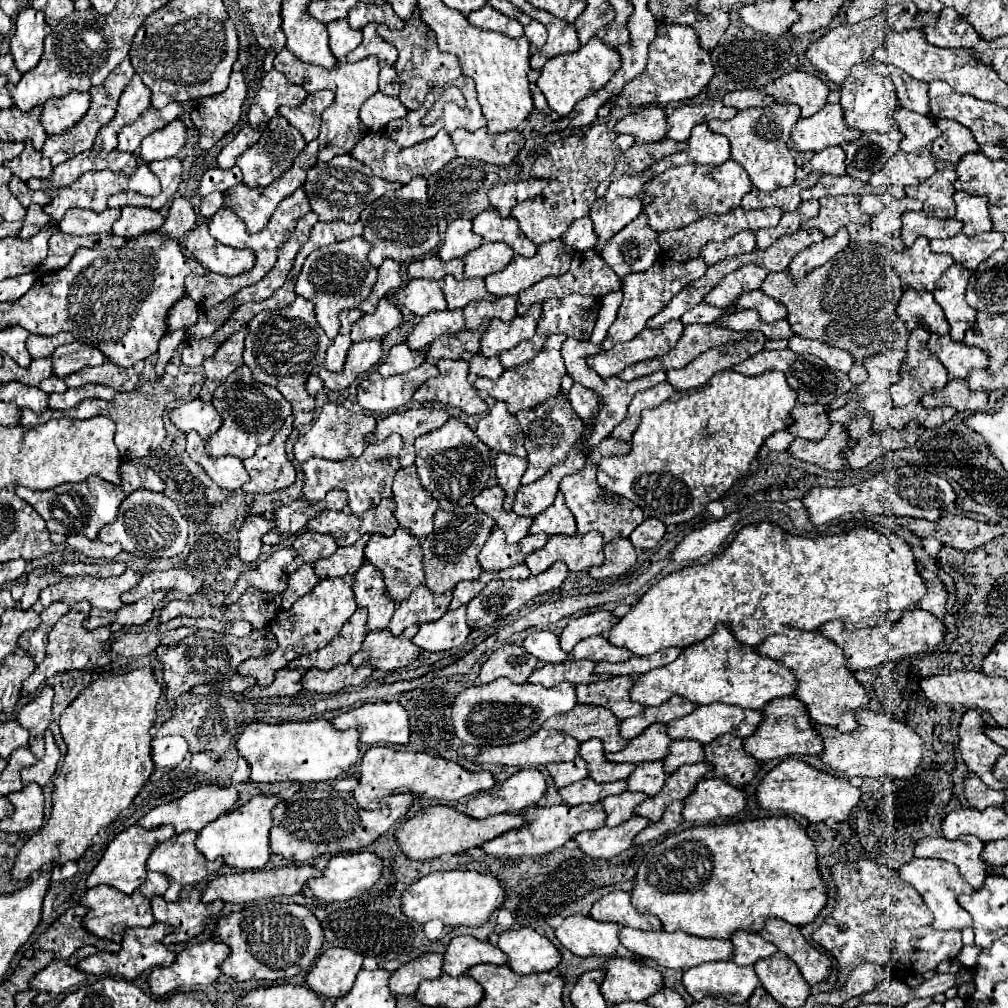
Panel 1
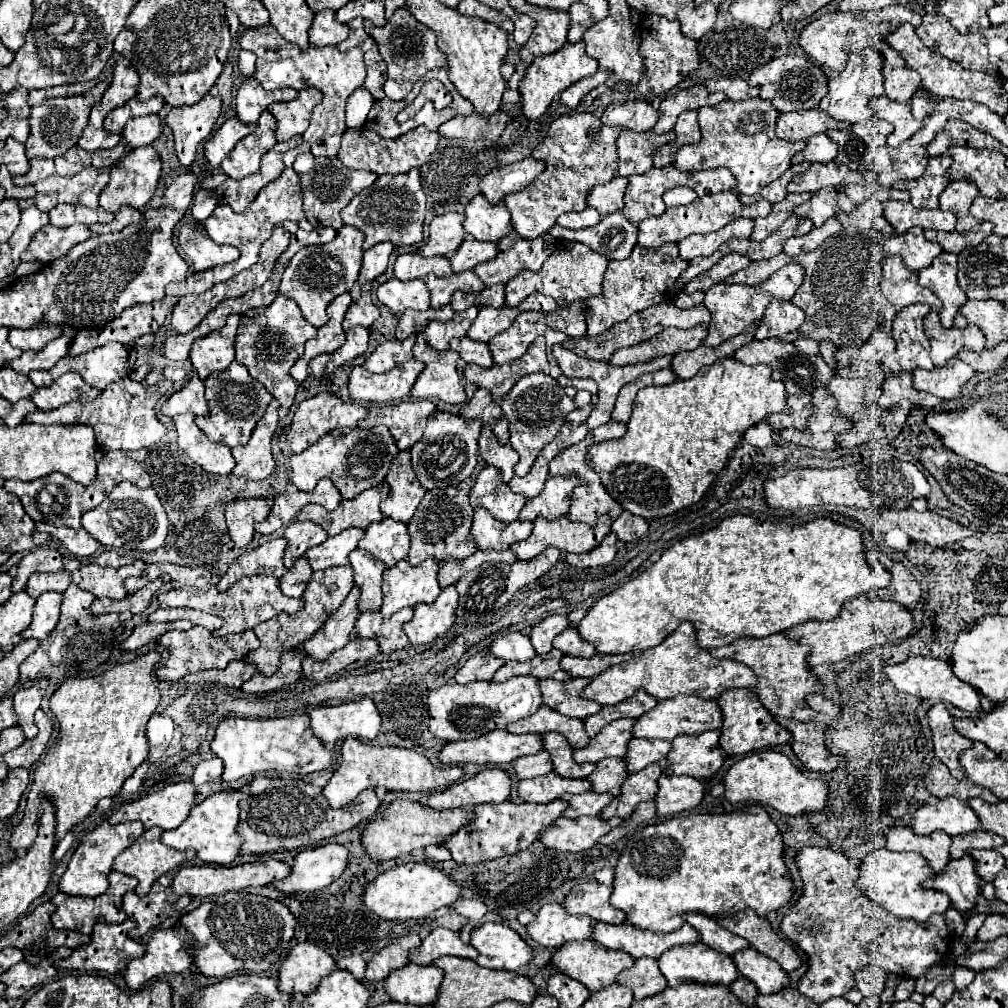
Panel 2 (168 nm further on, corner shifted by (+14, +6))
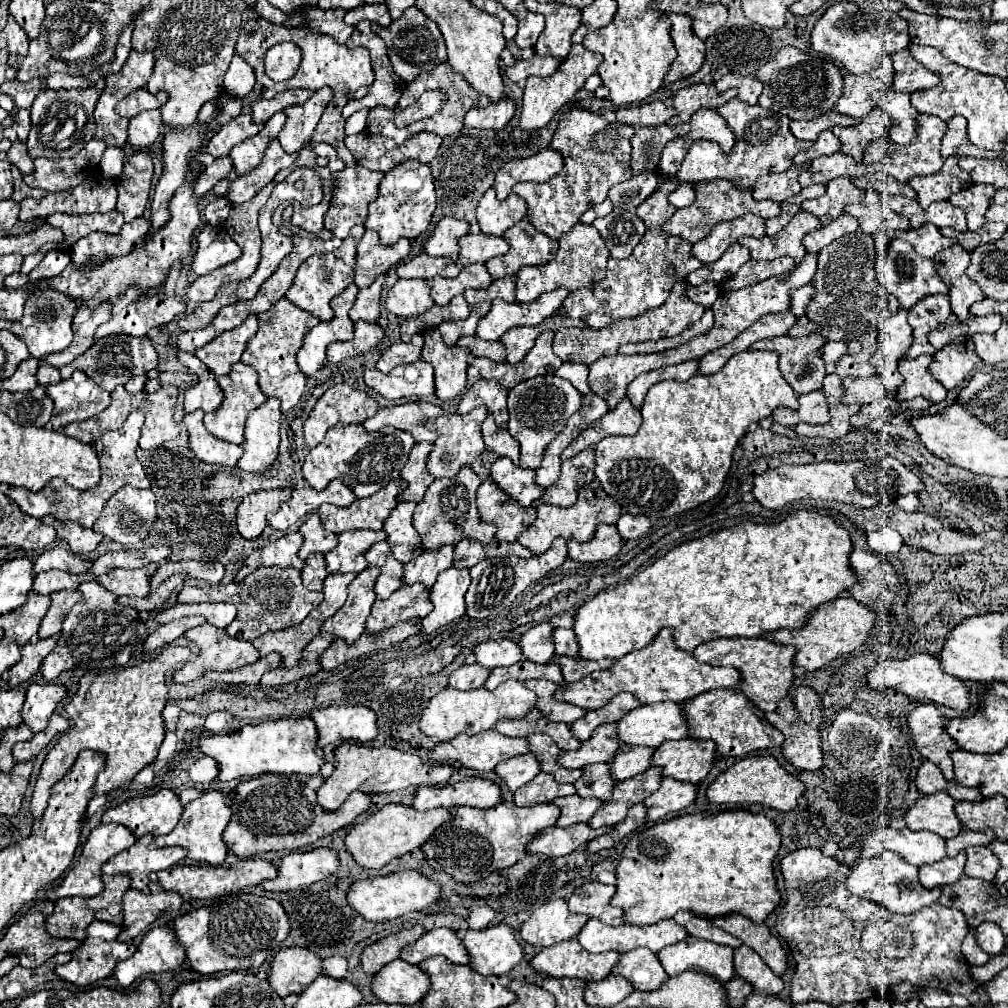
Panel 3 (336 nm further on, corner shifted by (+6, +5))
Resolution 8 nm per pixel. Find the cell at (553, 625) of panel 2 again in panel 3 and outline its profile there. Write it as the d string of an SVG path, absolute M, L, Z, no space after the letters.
M544 621L532 629L528 629L522 639L518 641L522 655L532 663L548 663L554 657L554 643L552 643L552 627Z

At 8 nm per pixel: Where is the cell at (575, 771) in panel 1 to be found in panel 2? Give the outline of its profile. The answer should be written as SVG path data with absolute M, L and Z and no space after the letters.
M546 750L532 754L532 756L522 756L514 760L512 764L514 764L514 772L518 778L536 778L554 770L554 766L550 764L550 752Z

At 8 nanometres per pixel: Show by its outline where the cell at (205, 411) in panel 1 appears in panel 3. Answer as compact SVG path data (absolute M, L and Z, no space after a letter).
M178 351L178 361L184 367L190 367L190 371L198 375L198 383L188 387L184 393L184 411L186 413L192 413L196 409L216 411L222 405L224 397L222 397L222 389L216 383L214 373L192 353Z

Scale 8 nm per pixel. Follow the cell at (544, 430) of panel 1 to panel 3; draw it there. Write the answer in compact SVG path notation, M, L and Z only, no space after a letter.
M556 375L532 377L512 387L508 393L508 431L520 443L520 467L538 469L544 457L546 445L562 431L568 417L580 409L582 395L570 385L570 381L560 379Z

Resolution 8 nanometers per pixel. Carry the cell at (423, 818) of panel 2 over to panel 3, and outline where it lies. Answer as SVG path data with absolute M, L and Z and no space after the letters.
M386 805L378 809L374 815L370 815L368 819L364 819L362 823L354 823L354 827L346 833L344 845L358 865L368 867L368 869L380 869L392 859L418 849L422 841L426 841L438 829L438 825L446 821L450 821L450 813L448 809L442 809L442 807L416 811L414 807Z

